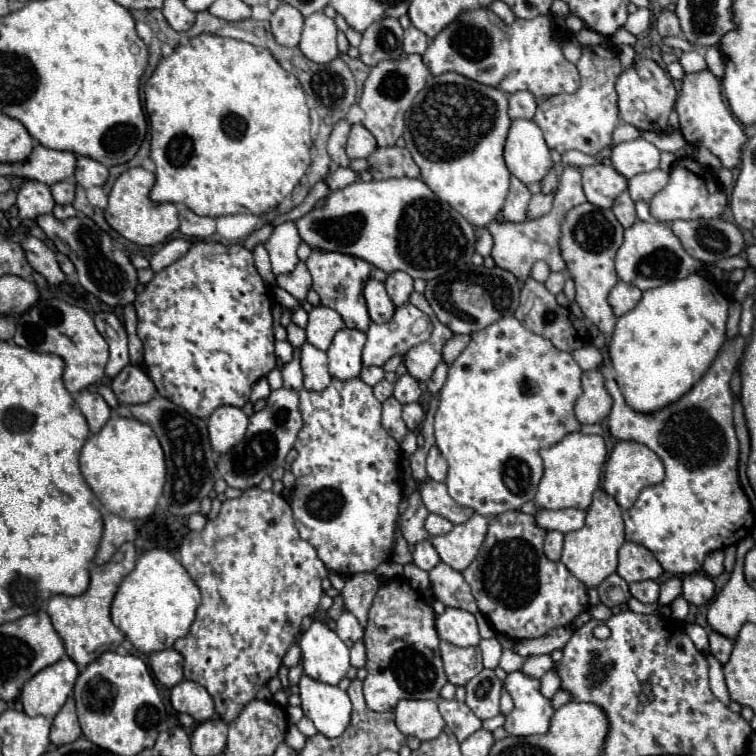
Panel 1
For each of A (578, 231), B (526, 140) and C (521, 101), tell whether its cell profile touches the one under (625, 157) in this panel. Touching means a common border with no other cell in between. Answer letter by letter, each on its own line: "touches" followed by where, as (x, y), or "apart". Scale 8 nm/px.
A: apart
B: apart
C: apart

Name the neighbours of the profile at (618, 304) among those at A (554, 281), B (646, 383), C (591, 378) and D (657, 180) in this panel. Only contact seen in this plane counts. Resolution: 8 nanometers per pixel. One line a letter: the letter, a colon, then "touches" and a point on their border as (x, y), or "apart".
A: apart
B: touches (633, 307)
C: apart
D: apart

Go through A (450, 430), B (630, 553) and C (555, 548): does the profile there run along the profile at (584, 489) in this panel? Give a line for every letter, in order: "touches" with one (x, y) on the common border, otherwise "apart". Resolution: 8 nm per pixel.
A: touches (543, 461)
B: apart
C: apart

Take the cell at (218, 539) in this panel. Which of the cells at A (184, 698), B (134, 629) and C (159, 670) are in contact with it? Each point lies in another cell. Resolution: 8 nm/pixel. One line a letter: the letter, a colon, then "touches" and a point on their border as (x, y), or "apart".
A: touches (206, 691)
B: touches (200, 597)
C: touches (182, 662)

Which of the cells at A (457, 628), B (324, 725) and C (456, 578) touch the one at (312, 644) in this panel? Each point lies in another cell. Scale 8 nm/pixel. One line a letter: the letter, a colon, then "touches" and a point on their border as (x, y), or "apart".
A: apart
B: touches (320, 681)
C: apart

